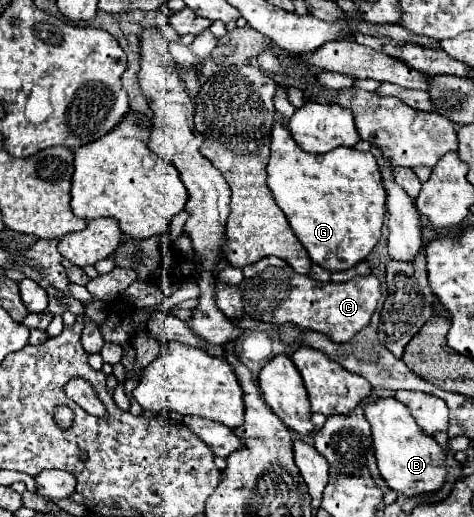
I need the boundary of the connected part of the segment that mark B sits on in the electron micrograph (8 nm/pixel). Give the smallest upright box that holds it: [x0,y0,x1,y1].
[364,397,446,497]

